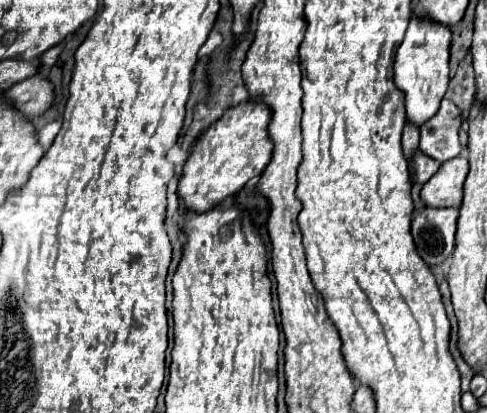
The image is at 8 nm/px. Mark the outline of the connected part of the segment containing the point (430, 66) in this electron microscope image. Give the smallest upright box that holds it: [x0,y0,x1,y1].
[395,18,451,128]

